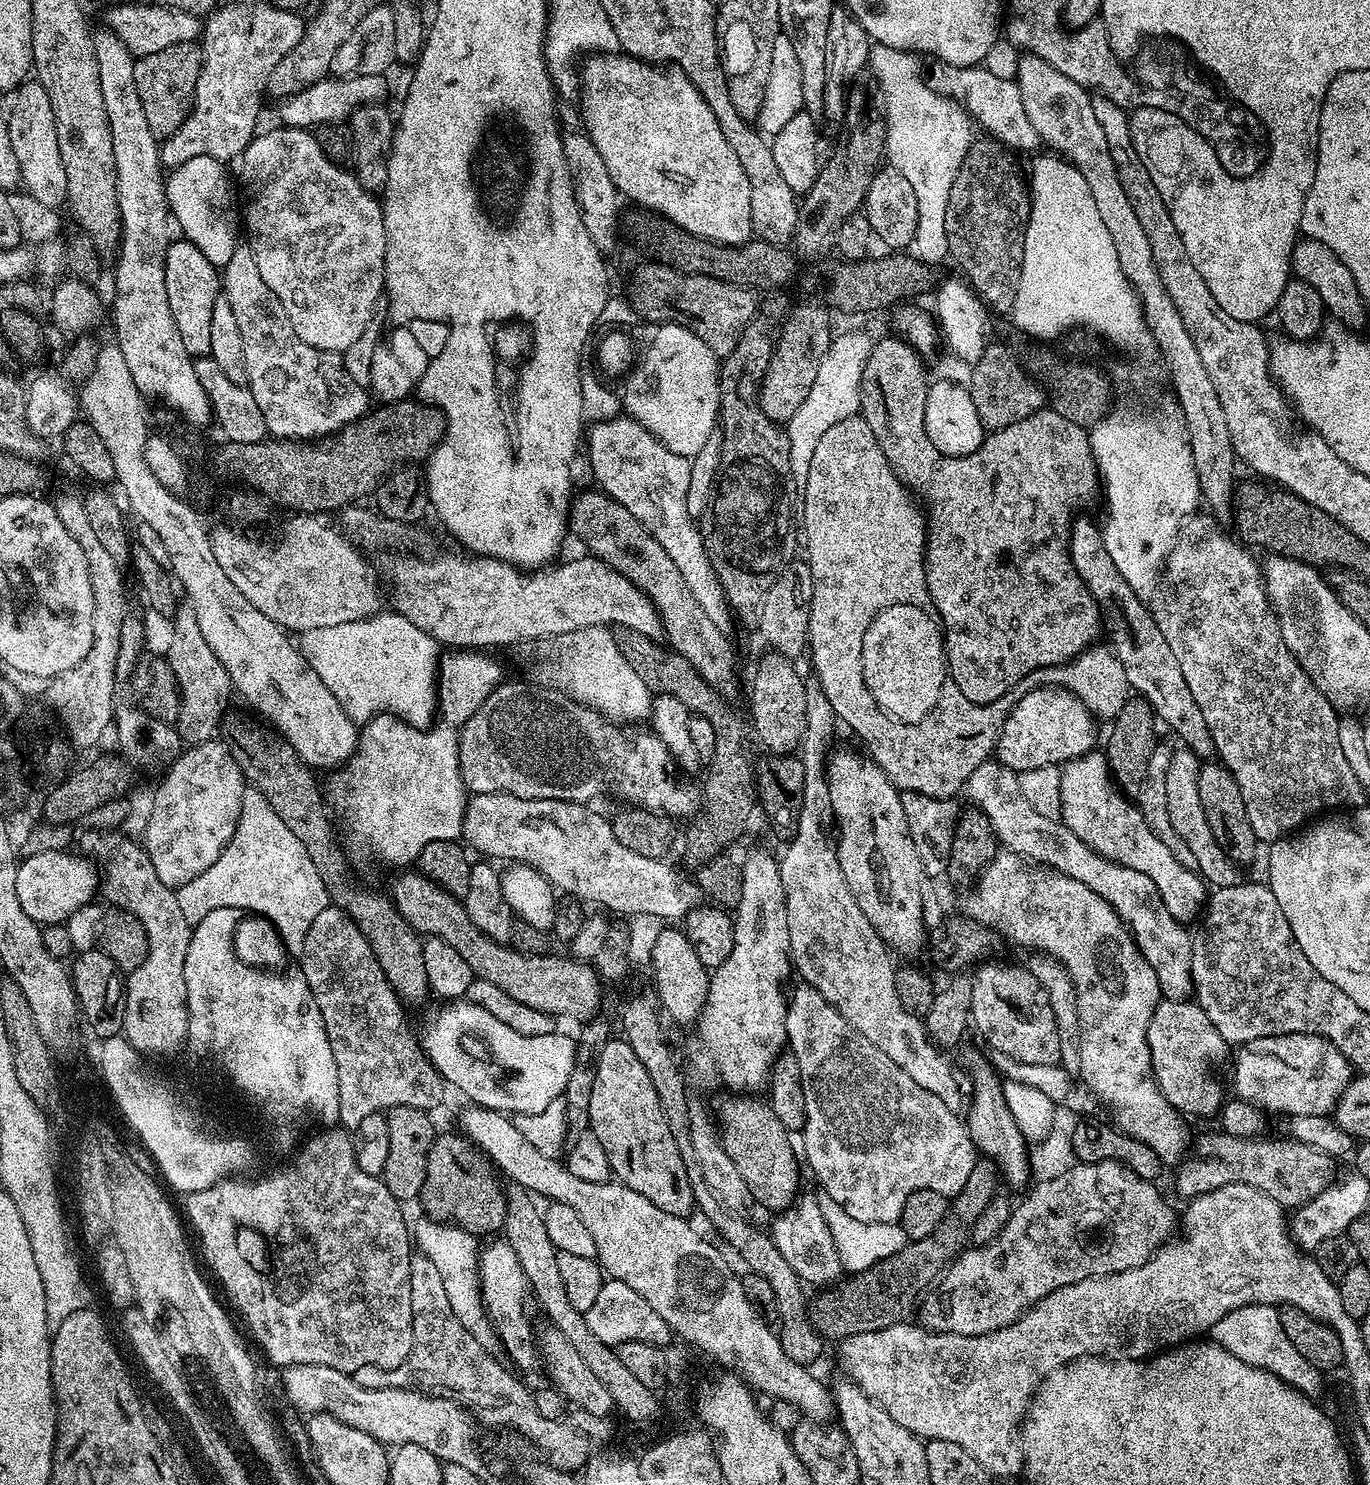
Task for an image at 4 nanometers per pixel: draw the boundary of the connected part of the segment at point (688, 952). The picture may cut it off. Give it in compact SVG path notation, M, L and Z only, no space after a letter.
M681 929L664 930L657 934L652 944L652 980L656 983L656 996L659 1007L676 1024L695 1025L704 1013L708 1001L709 969L704 967L702 958Z

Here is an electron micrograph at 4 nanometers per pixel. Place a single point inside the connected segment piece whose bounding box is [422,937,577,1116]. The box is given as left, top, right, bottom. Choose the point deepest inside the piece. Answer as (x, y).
(499, 1069)

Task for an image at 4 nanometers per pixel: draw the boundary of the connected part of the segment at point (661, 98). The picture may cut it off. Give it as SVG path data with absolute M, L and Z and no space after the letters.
M594 54L589 57L585 66L582 66L582 100L584 96L584 124L588 139L594 142L598 154L602 154L602 162L606 162L606 170L610 170L610 178L614 178L616 191L625 201L633 200L652 212L661 212L663 219L669 224L675 224L677 228L694 234L699 240L710 240L714 244L726 244L739 246L753 239L752 219L750 218L750 181L746 178L746 170L738 163L738 154L730 142L722 134L722 126L718 126L718 120L714 118L714 112L702 98L702 94L686 78L684 72L677 68L669 70L664 66L653 66L642 60L635 60L627 54Z

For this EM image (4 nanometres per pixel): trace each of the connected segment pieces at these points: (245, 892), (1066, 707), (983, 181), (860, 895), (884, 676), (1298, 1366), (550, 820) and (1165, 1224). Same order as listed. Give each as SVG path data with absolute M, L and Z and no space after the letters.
M245 787L242 810L234 830L234 838L218 854L218 862L210 870L202 870L198 878L190 878L181 888L175 889L178 906L190 925L198 925L210 910L235 908L244 914L264 917L276 927L287 948L287 955L299 957L303 942L314 918L330 906L326 886L306 854L306 846L294 838L282 818L274 814L274 806L257 788Z
M1051 686L1034 689L1013 706L997 739L994 756L1018 774L1038 770L1038 766L1063 766L1097 747L1096 727L1096 717L1072 692Z
M973 139L972 145L968 148L966 158L954 178L954 186L950 186L950 202L946 202L946 238L948 239L948 255L961 268L963 275L969 284L976 290L976 295L984 301L985 305L993 313L1004 312L1011 313L1014 306L1014 298L1018 290L1016 272L1022 274L1022 259L1020 258L1020 232L1024 232L1024 212L1028 212L1028 204L1024 204L1024 192L1020 192L1020 184L1016 184L1016 176L1012 176L1012 168L1008 168L1008 156L996 148L996 144L980 144L977 139Z
M863 751L835 752L827 757L826 775L832 815L838 829L836 853L842 866L842 874L846 878L846 886L850 886L850 894L854 894L862 914L870 918L870 926L878 930L889 949L897 953L900 951L904 956L912 956L923 950L924 935L928 928L934 927L936 923L937 927L942 920L940 900L936 897L935 886L932 885L935 884L933 877L926 874L922 858L918 858L914 838L910 838L910 830L906 826L906 814L902 814L900 792L891 784L890 778Z
M901 606L883 611L884 616L872 624L868 640L864 640L864 672L868 672L868 684L872 684L876 700L880 700L888 712L896 712L896 716L904 716L904 720L910 722L929 713L940 693L940 680L950 675L944 633L936 636L941 629L932 628L936 616L928 620L932 612L924 616L925 613Z
M1252 1304L1240 1308L1227 1316L1224 1324L1216 1325L1210 1333L1211 1339L1240 1358L1246 1365L1264 1369L1298 1389L1308 1399L1320 1400L1324 1394L1325 1375L1312 1363L1302 1358L1282 1327L1279 1309L1271 1304Z
M478 792L466 806L462 840L472 852L481 852L484 855L481 857L489 861L508 860L504 862L525 864L538 870L552 883L553 889L564 891L588 906L605 904L610 911L625 912L628 916L657 916L660 920L680 922L705 903L706 897L691 875L683 876L663 859L646 858L622 846L615 837L611 819L592 808L595 807L565 800L531 800L505 792Z
M1113 1160L1100 1162L1098 1164L1082 1164L1077 1162L1073 1168L1060 1178L1054 1178L1053 1181L1042 1181L1035 1185L1033 1192L1025 1198L1019 1205L1013 1207L1010 1222L1000 1231L996 1239L991 1244L981 1244L979 1246L969 1246L963 1253L940 1276L938 1283L935 1285L934 1293L936 1297L933 1300L925 1299L922 1307L918 1312L918 1320L923 1327L930 1332L941 1332L942 1334L962 1334L963 1336L981 1336L990 1334L994 1330L1002 1330L1010 1326L1014 1321L1020 1319L1025 1312L1031 1311L1035 1304L1046 1298L1054 1290L1064 1286L1070 1286L1076 1282L1090 1280L1095 1276L1110 1276L1134 1270L1142 1266L1156 1251L1169 1240L1173 1239L1174 1233L1178 1228L1178 1212L1175 1212L1166 1201L1160 1197L1160 1192L1156 1189L1157 1185L1150 1180L1138 1178L1138 1174L1129 1172Z

